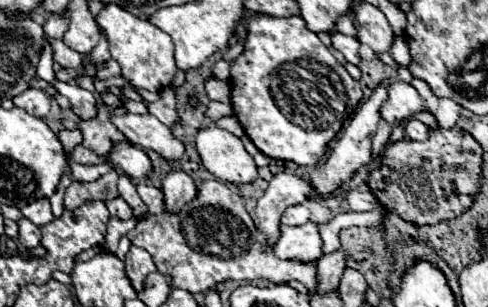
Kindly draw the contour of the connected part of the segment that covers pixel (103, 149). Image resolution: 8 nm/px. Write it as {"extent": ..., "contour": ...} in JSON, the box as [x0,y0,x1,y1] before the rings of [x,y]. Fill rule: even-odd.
{"extent":[78,105,126,157],"contour":[[[102,105],[98,111],[98,117],[88,119],[88,121],[80,121],[78,129],[82,131],[82,145],[90,151],[94,151],[98,157],[108,155],[112,141],[126,141],[126,137],[110,123],[110,119],[106,119],[106,111],[118,111],[124,113],[126,109],[114,109],[108,105]]]}

